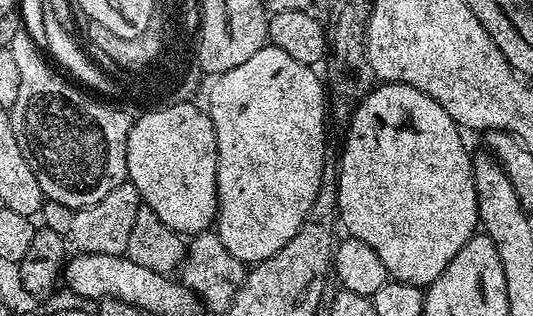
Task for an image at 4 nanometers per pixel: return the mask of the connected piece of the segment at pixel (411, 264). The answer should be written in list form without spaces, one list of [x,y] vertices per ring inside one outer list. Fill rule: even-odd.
[[[382,83],[371,89],[367,97],[354,108],[345,133],[346,146],[343,144],[340,149],[341,169],[338,175],[337,220],[340,222],[341,228],[346,228],[345,232],[349,236],[360,239],[360,243],[368,243],[368,247],[372,247],[372,251],[376,251],[376,255],[380,255],[380,263],[384,263],[387,274],[393,280],[419,287],[430,286],[446,270],[448,263],[452,263],[452,259],[456,259],[460,247],[464,247],[464,243],[468,243],[479,228],[478,200],[474,186],[474,162],[471,150],[466,150],[466,145],[462,142],[463,130],[452,119],[452,115],[448,115],[448,111],[444,111],[444,107],[440,107],[440,103],[436,103],[436,99],[424,95],[424,91],[407,85]]]

